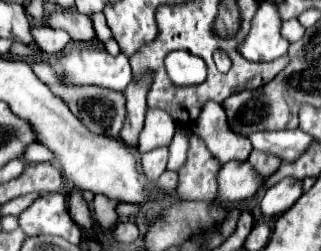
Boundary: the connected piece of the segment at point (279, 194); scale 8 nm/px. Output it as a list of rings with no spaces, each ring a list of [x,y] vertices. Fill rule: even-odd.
[[[282,180],[266,190],[260,206],[264,216],[280,216],[294,206],[294,202],[302,196],[302,182],[300,180]]]

